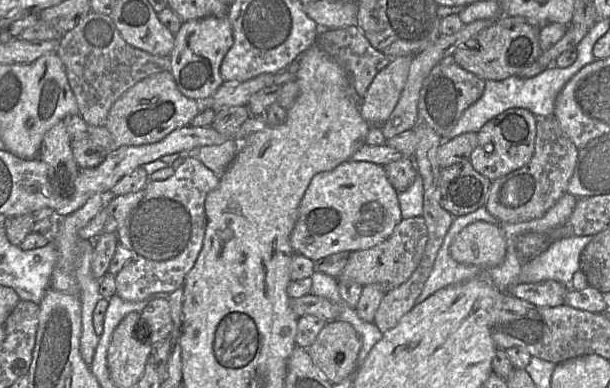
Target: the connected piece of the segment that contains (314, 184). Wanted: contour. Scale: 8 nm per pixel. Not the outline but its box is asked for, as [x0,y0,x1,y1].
[290,159,402,261]

